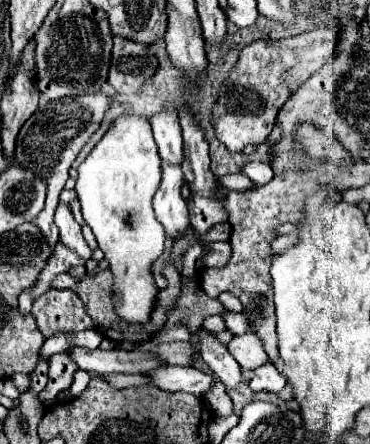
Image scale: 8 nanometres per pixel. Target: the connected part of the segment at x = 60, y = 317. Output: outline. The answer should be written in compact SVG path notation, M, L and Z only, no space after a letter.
M51 288L33 302L31 314L37 318L37 326L45 338L57 332L95 330L95 322L89 318L85 304L71 290Z

